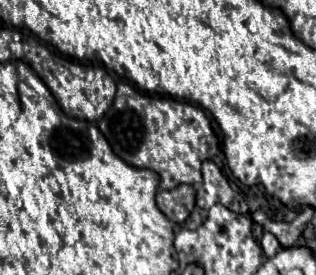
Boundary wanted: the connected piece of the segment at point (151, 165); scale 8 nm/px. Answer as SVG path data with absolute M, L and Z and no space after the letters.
M128 83L118 85L114 105L98 121L98 127L120 159L132 167L156 171L162 189L174 189L176 183L202 185L200 165L218 151L218 137L198 105L174 99L152 99Z

